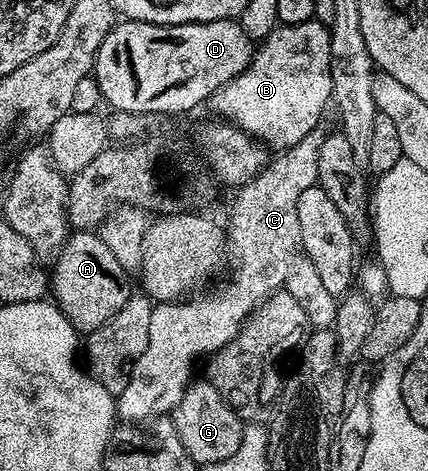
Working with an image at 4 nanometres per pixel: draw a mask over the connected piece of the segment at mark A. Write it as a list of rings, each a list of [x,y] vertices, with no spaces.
[[[90,230],[69,233],[51,266],[51,297],[66,320],[70,320],[72,327],[81,335],[87,336],[102,328],[102,324],[106,324],[106,320],[110,320],[110,316],[114,316],[114,312],[118,312],[118,308],[122,308],[122,304],[126,304],[130,297],[129,271],[124,270],[114,257],[114,252],[102,244],[99,233]]]

